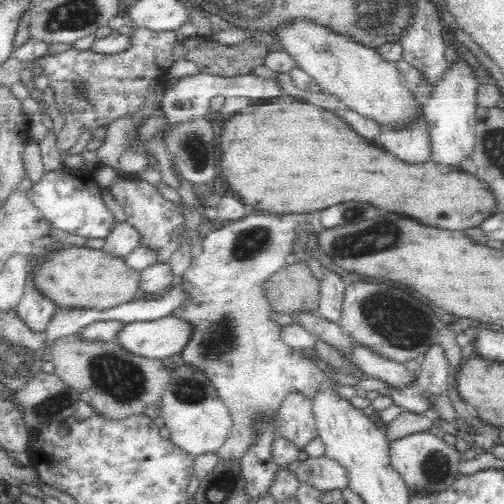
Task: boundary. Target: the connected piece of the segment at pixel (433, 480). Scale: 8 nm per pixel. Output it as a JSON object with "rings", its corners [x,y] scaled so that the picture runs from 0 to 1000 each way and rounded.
{"rings":[[[851,855],[825,857],[786,871],[774,881],[774,913],[778,927],[794,938],[804,952],[806,964],[813,976],[859,978],[879,974],[889,968],[903,952],[909,938],[909,921],[940,909],[952,899],[952,893],[938,883],[925,887],[925,893],[909,893],[905,883],[889,881],[877,867],[863,865]]]}

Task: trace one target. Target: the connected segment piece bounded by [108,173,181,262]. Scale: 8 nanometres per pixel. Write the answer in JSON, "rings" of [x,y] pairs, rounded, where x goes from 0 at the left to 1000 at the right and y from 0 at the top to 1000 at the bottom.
{"rings":[[[246,343],[246,349],[230,349],[218,357],[214,377],[246,413],[250,438],[266,446],[282,462],[282,482],[302,486],[317,498],[313,518],[335,516],[339,500],[347,494],[351,466],[341,466],[341,456],[357,448],[357,419],[341,397],[333,397],[310,365],[284,357],[266,343]]]}

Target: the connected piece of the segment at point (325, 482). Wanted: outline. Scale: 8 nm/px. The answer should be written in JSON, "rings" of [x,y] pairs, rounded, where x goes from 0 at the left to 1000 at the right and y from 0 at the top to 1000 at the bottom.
{"rings":[[[647,899],[603,909],[587,931],[591,952],[607,952],[637,974],[679,972],[694,956],[690,931],[675,915],[655,909]]]}

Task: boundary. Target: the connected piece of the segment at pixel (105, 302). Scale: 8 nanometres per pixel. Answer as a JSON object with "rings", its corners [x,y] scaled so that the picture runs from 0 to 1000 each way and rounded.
{"rings":[[[143,490],[139,496],[107,500],[71,544],[75,569],[103,589],[111,607],[175,609],[206,615],[258,599],[280,583],[280,536],[250,522],[250,514],[206,494]]]}

